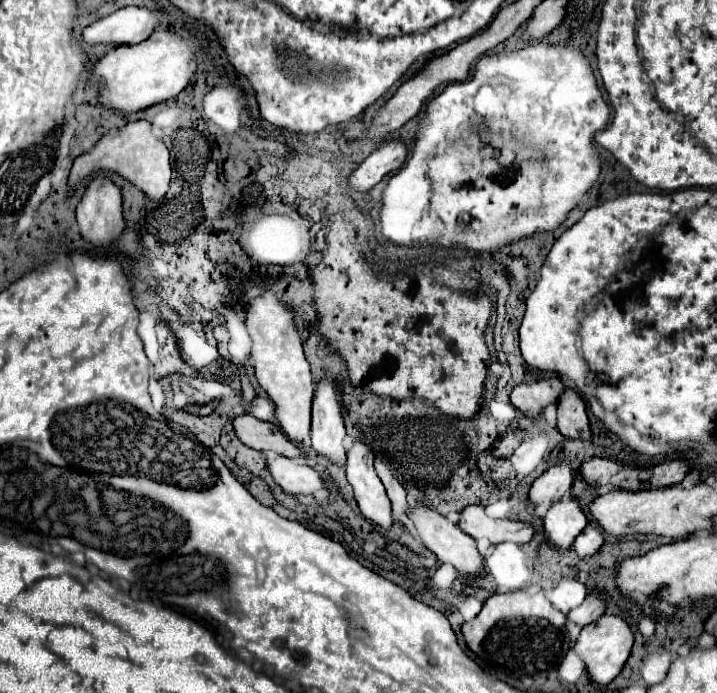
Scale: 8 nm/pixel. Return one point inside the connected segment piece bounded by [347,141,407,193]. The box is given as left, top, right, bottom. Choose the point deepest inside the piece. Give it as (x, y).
(389, 157)

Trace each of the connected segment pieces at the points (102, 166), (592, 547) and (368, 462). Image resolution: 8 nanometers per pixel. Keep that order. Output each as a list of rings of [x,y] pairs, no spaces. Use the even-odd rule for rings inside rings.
[[[133,121],[121,127],[117,133],[107,133],[99,139],[99,143],[85,155],[75,159],[75,169],[83,169],[83,173],[101,173],[111,171],[133,183],[141,189],[151,201],[161,201],[169,191],[171,183],[171,165],[169,165],[169,151],[163,141],[153,137],[151,125],[147,121]]]
[[[589,523],[589,525],[583,529],[583,533],[575,539],[573,549],[575,549],[575,553],[577,553],[581,559],[585,559],[585,557],[595,555],[595,553],[601,549],[601,545],[603,545],[603,535],[601,535],[601,531],[597,529],[595,523]]]
[[[355,441],[347,453],[347,479],[353,487],[361,515],[375,525],[389,529],[393,525],[391,503],[385,495],[381,479],[375,473],[373,453],[363,441]]]

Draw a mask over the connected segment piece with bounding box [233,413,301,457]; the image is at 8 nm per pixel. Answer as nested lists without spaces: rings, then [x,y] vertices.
[[[249,413],[237,415],[233,419],[233,429],[239,441],[257,451],[275,451],[285,457],[301,457],[299,447],[295,447],[277,425],[255,419]]]

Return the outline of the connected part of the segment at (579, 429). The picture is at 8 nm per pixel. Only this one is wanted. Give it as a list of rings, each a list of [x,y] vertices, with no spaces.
[[[567,389],[557,405],[557,429],[565,439],[591,439],[591,429],[589,429],[589,419],[587,419],[587,411],[585,411],[585,403],[583,399]]]

